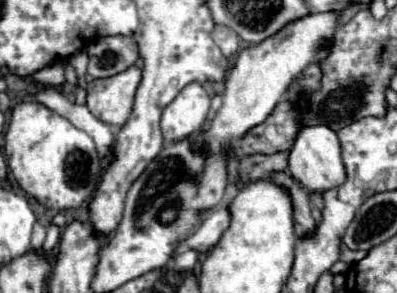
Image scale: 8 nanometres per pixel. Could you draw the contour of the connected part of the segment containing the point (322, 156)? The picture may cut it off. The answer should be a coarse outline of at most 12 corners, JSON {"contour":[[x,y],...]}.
{"contour":[[303,127],[289,173],[311,193],[345,183],[337,133]]}

